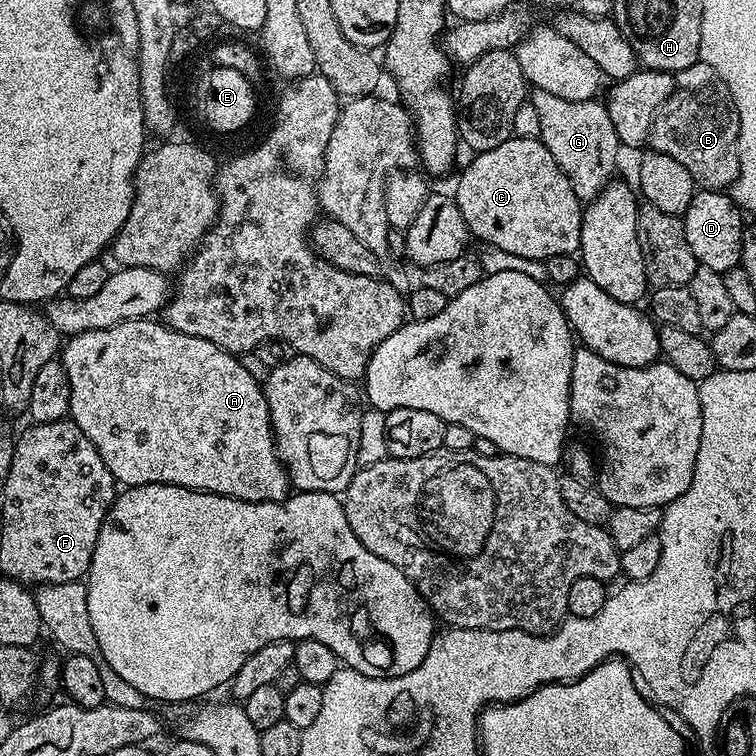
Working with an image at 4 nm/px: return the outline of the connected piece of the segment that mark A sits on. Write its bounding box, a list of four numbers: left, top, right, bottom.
[62,319,290,500]

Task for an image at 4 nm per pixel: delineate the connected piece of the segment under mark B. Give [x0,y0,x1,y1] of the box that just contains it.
[650,62,740,190]

